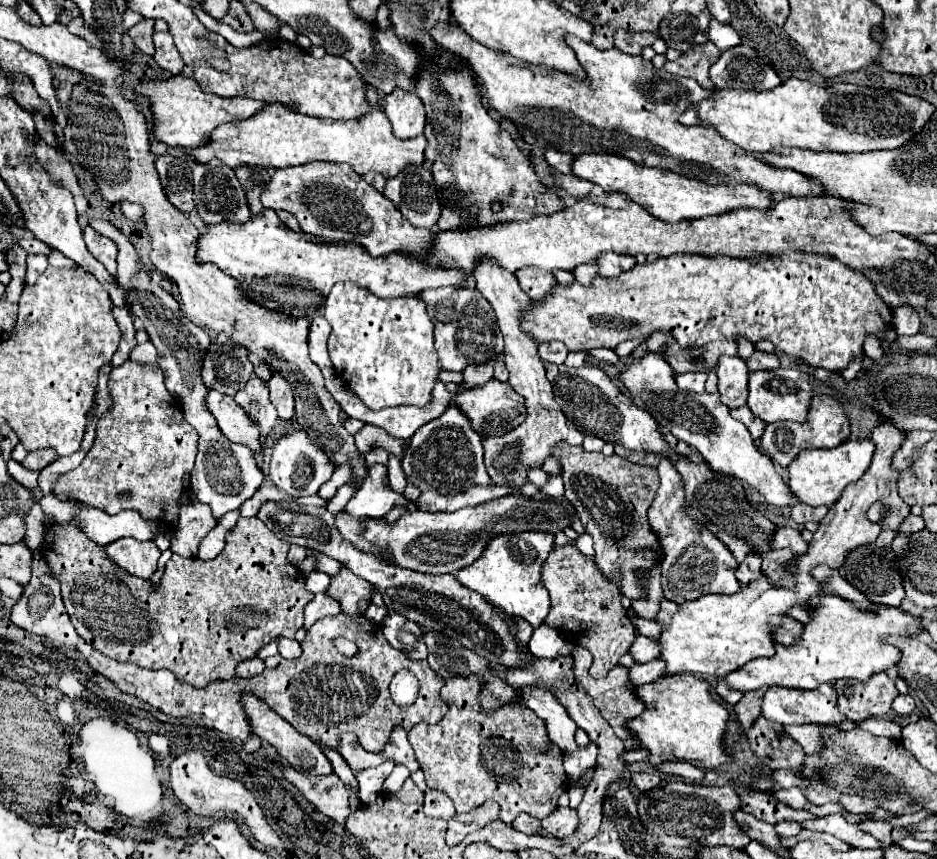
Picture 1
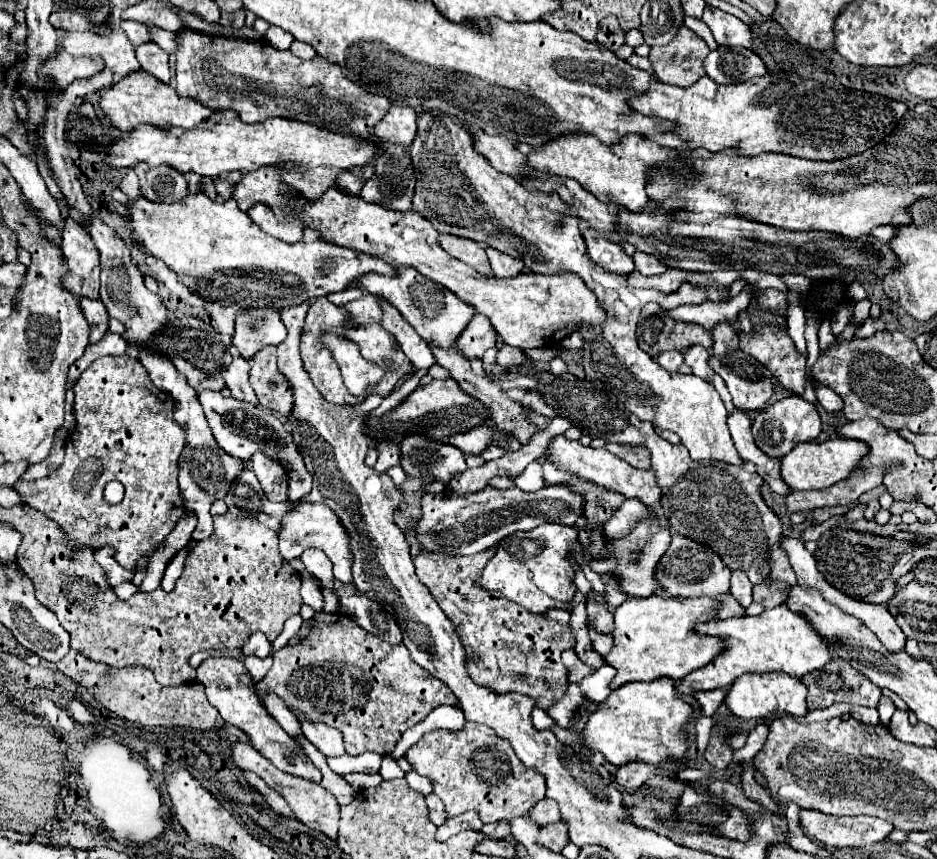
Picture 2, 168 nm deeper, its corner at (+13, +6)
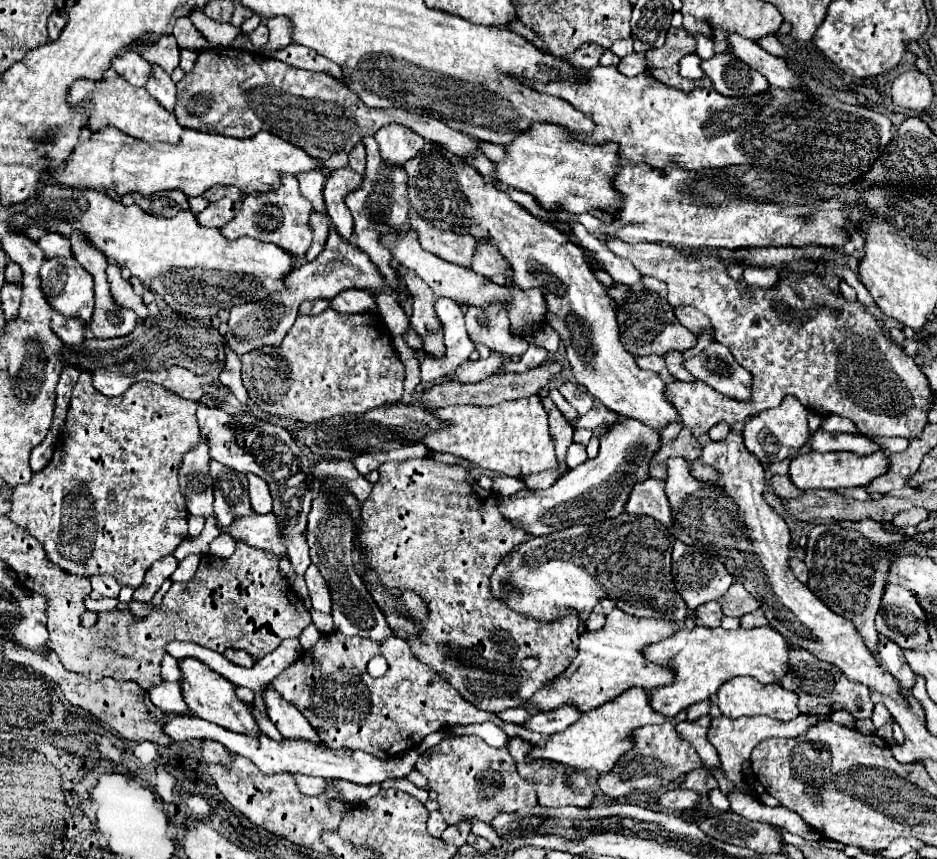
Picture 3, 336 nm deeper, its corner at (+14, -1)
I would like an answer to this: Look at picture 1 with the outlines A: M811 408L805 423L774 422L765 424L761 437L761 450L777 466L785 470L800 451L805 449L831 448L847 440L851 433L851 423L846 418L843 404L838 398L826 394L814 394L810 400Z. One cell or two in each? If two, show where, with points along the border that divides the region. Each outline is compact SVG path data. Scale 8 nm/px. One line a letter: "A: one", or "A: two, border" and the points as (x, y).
A: one

